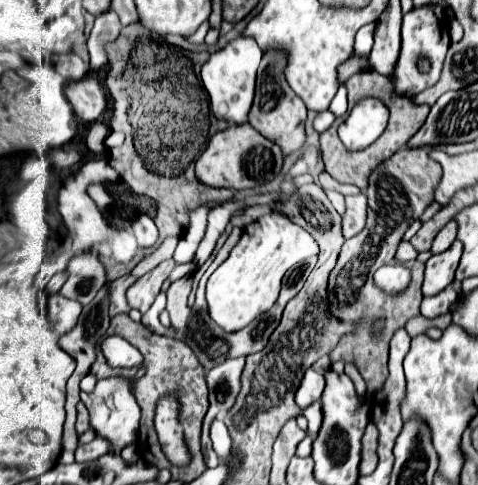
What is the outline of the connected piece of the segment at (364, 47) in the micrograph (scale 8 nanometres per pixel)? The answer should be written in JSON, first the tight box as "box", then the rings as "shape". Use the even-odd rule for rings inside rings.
{"box":[355,23,375,55],"shape":[[[369,23],[369,25],[363,25],[359,31],[357,31],[357,37],[355,37],[355,55],[369,55],[371,47],[373,47],[373,31],[375,31],[375,23]]]}

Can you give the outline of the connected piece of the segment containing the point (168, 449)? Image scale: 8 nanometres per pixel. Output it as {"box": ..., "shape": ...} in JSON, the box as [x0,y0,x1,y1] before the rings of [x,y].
{"box":[155,395,189,465],"shape":[[[171,395],[161,399],[155,411],[155,427],[159,433],[159,441],[163,445],[163,453],[173,465],[189,463],[187,445],[183,441],[183,431],[177,421],[179,417],[179,403]]]}

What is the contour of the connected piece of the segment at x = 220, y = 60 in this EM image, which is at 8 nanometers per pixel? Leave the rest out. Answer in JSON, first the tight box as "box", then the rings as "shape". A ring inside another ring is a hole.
{"box":[201,37,261,123],"shape":[[[237,37],[229,41],[223,49],[209,55],[201,67],[201,81],[211,99],[211,111],[217,119],[229,123],[247,123],[247,113],[255,95],[255,75],[261,61],[261,49],[251,37]]]}

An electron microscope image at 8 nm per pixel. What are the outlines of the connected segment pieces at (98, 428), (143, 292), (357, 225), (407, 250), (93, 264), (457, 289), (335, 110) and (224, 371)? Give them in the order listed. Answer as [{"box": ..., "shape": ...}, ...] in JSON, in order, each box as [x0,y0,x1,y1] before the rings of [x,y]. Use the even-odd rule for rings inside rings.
[{"box":[80,377,139,453],"shape":[[[121,377],[103,379],[97,383],[97,387],[91,393],[80,393],[80,400],[85,403],[89,411],[89,425],[95,431],[97,437],[103,437],[111,445],[111,453],[119,453],[123,447],[131,445],[135,441],[135,435],[139,431],[139,405],[133,397],[131,383]]]},{"box":[127,259,193,313],"shape":[[[167,259],[163,263],[157,265],[157,269],[145,273],[143,277],[139,277],[129,289],[127,289],[127,302],[132,309],[137,309],[141,313],[147,313],[151,307],[151,303],[155,301],[161,283],[171,277],[173,281],[185,277],[189,271],[193,271],[193,263],[185,263],[185,265],[175,265],[173,259]]]},{"box":[343,193,367,239],"shape":[[[359,193],[355,197],[345,197],[345,205],[347,205],[347,211],[343,215],[343,237],[349,239],[365,227],[367,201],[365,201],[365,195]]]},{"box":[395,241,417,263],"shape":[[[401,241],[395,257],[397,257],[397,261],[407,263],[407,261],[411,261],[411,259],[415,259],[415,257],[417,257],[417,251],[413,249],[413,245],[411,245],[409,241]]]},{"box":[59,253,107,305],"shape":[[[93,253],[75,255],[67,265],[67,273],[69,277],[59,293],[67,299],[77,299],[81,305],[91,303],[99,287],[107,283],[105,269]]]},{"box":[421,281,461,319],"shape":[[[453,281],[445,291],[437,293],[433,297],[425,297],[421,303],[421,315],[427,319],[433,319],[433,317],[449,313],[449,305],[455,299],[459,299],[459,293],[461,293],[461,283]]]},{"box":[329,87,347,117],"shape":[[[339,87],[337,95],[333,97],[333,103],[329,105],[329,111],[335,117],[343,117],[347,113],[347,93],[345,93],[345,87]]]},{"box":[201,357,245,469],"shape":[[[237,357],[237,359],[227,359],[225,363],[207,371],[209,411],[203,419],[203,429],[201,429],[201,449],[205,451],[205,467],[207,469],[213,469],[219,465],[219,457],[211,447],[209,425],[217,413],[227,411],[235,403],[235,397],[241,387],[239,379],[241,379],[243,367],[245,367],[245,357]]]}]

